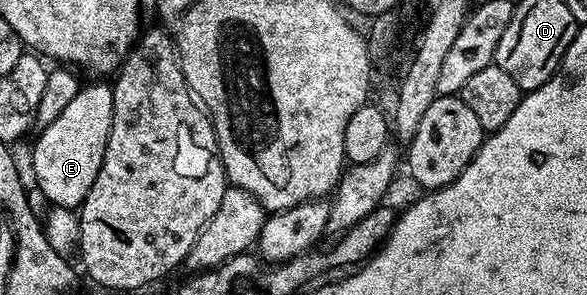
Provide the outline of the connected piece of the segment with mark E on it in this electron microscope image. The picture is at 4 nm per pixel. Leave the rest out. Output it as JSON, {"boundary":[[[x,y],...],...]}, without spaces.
{"boundary":[[[87,83],[78,91],[76,98],[60,118],[52,122],[52,126],[41,129],[37,133],[38,141],[34,144],[34,180],[40,190],[44,190],[47,201],[56,208],[81,209],[82,203],[88,198],[88,190],[92,190],[92,182],[96,182],[96,174],[100,174],[100,162],[104,162],[104,150],[108,142],[108,134],[112,130],[112,106],[114,105],[114,90],[109,83]]]}

